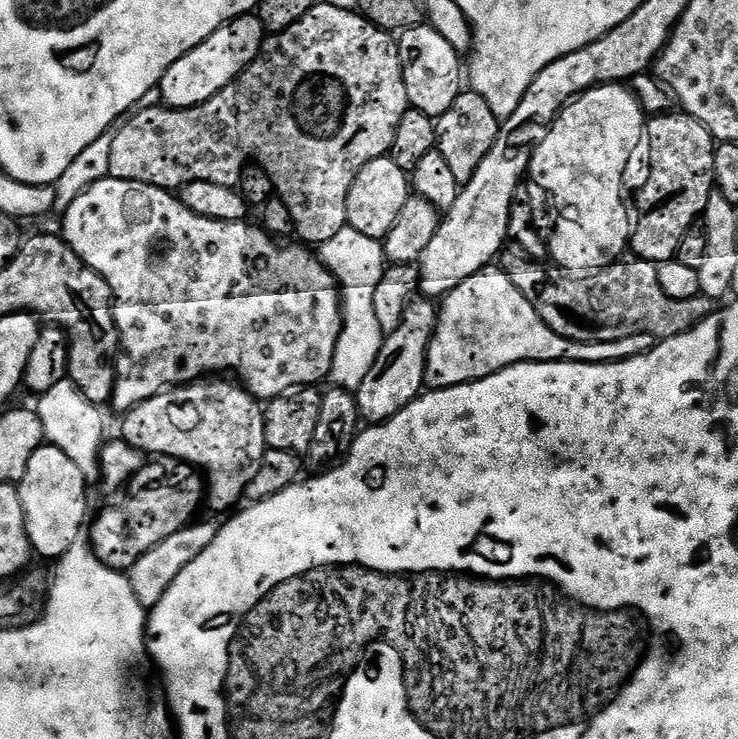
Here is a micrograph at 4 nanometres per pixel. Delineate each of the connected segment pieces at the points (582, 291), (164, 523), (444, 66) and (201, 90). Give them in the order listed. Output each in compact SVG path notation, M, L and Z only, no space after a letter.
M508 246L502 252L504 273L526 294L530 306L538 310L538 318L577 344L605 344L649 332L657 341L669 340L689 332L714 311L714 301L699 295L689 300L675 300L662 290L656 265L639 258L609 264L591 274L573 274L565 268L551 266L528 255L522 249Z
M164 454L153 462L145 463L135 476L128 481L117 504L104 508L96 521L90 524L92 536L90 543L96 557L107 568L115 572L127 573L128 569L146 554L146 550L154 550L158 542L166 542L170 534L178 534L178 530L187 528L197 519L196 511L206 500L206 480L200 469L191 464L177 460L175 455Z
M427 22L403 29L399 33L398 43L409 105L433 118L446 114L446 110L454 106L454 98L458 98L462 91L461 53L456 52L454 46Z
M256 14L239 16L218 26L218 30L214 30L214 34L210 34L210 38L202 42L202 46L194 46L190 54L178 58L178 62L174 62L170 70L166 70L158 85L163 103L169 108L189 108L214 98L214 94L230 86L252 65L265 39L264 23Z

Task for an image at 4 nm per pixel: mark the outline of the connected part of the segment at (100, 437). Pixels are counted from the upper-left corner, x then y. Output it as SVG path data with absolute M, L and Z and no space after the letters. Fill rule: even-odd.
M69 379L58 382L53 389L44 392L39 400L36 411L42 418L45 439L56 448L62 449L77 463L78 470L90 486L99 485L101 483L100 449L103 448L106 438L101 414L103 411L89 402Z

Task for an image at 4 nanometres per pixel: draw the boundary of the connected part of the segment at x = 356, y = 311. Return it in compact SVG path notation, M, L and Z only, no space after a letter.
M344 227L330 241L319 245L318 254L336 275L344 310L344 329L338 340L338 350L334 352L330 380L335 387L355 390L362 386L366 374L370 374L370 366L374 366L384 345L386 334L374 315L374 292L378 290L378 282L382 282L386 267L384 245L374 238L366 238L366 234L358 230Z

